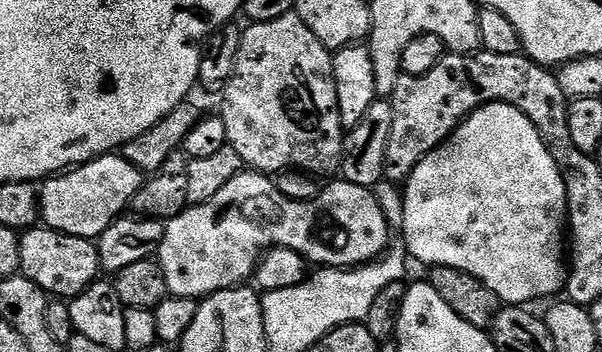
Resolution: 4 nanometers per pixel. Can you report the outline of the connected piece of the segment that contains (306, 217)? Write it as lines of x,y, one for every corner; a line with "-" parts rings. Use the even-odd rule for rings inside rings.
241,171
234,175
214,199
185,209
165,224
158,260
166,275
169,294
207,299
218,291
239,289
253,280
260,258
269,249
289,249
302,255
305,262
312,264
313,261
313,266
329,269
355,269
357,265
369,265
378,260
390,248
390,226
375,192
343,179
336,180
328,183
333,185
321,188
311,200
296,201
287,198
269,174

